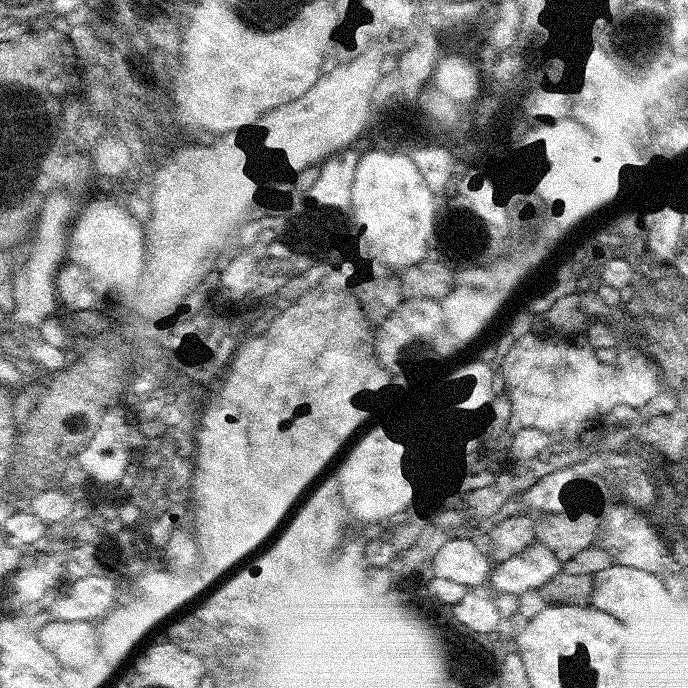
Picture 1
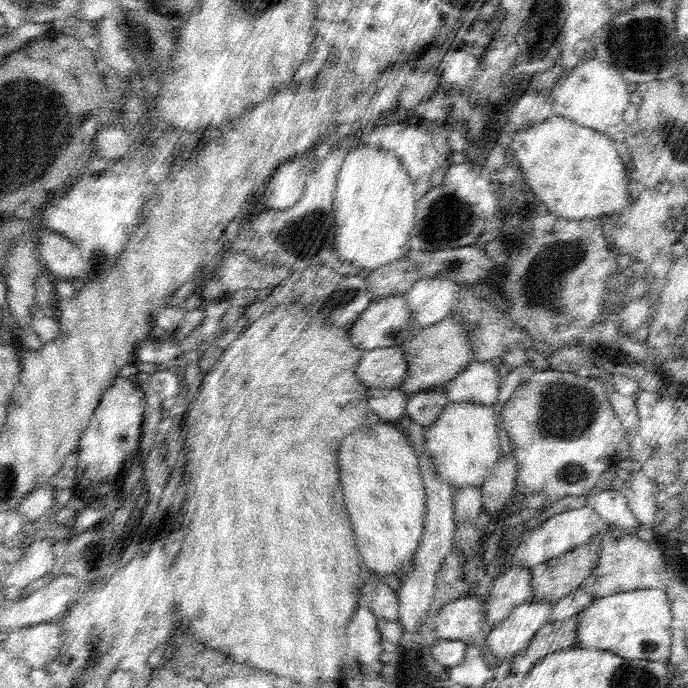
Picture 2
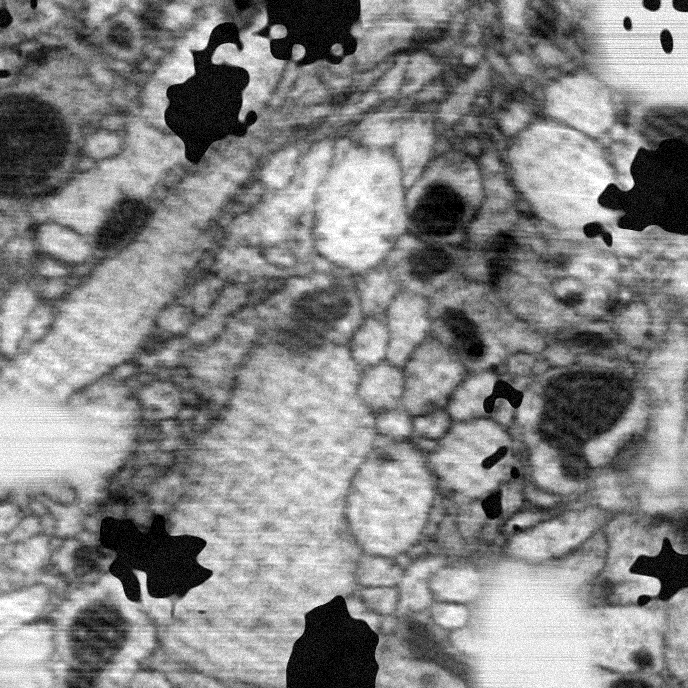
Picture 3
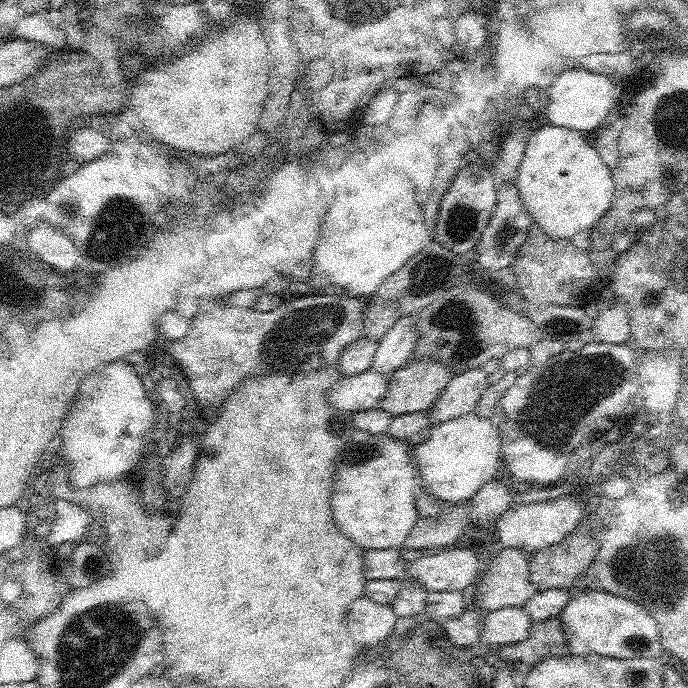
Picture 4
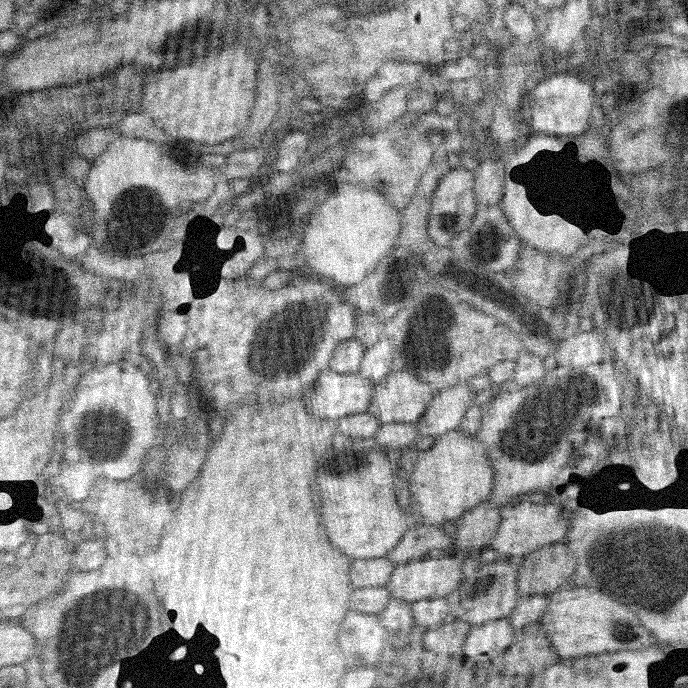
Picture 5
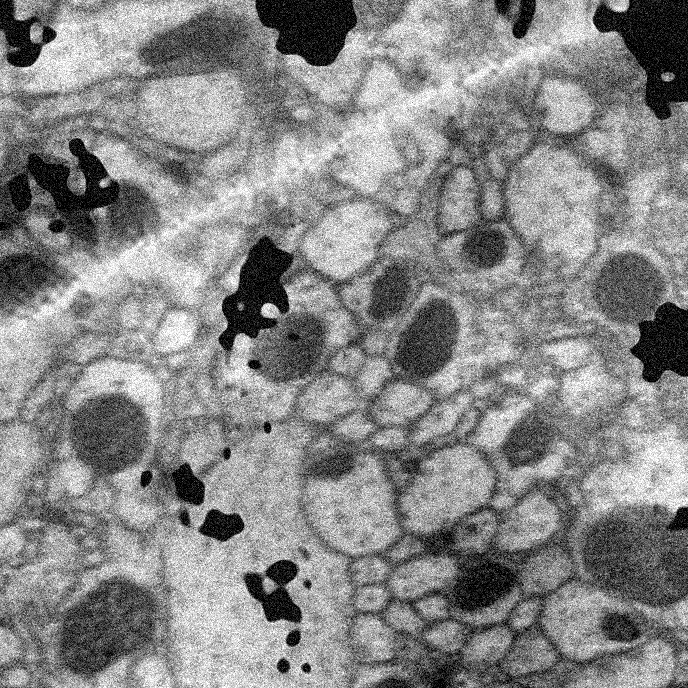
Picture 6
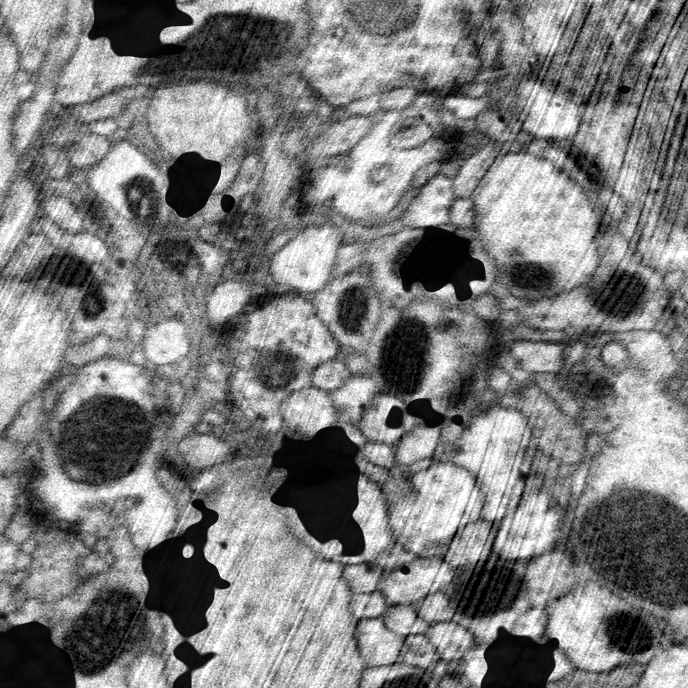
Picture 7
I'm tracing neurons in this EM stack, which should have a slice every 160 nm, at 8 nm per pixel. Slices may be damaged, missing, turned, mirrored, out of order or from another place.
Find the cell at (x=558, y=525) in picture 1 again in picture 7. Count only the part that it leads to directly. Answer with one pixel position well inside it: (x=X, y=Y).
(x=549, y=577)

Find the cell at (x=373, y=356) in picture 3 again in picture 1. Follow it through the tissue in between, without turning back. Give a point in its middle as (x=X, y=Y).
(x=414, y=338)

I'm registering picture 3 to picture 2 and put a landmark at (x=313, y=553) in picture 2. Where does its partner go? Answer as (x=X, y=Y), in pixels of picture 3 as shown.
(x=304, y=556)

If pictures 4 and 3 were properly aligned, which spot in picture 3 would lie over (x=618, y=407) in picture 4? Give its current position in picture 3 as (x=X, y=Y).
(x=623, y=430)

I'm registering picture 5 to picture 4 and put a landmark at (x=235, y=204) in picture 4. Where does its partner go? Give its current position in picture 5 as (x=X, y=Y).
(x=244, y=175)

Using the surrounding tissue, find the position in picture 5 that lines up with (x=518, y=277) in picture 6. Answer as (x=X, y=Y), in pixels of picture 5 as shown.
(x=510, y=281)

